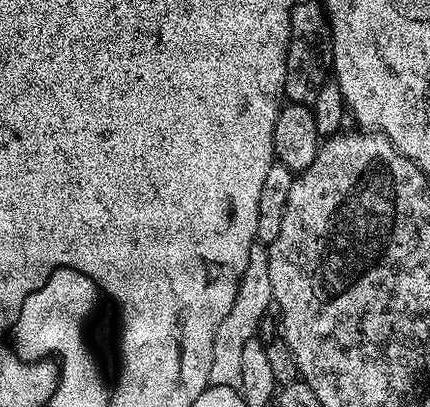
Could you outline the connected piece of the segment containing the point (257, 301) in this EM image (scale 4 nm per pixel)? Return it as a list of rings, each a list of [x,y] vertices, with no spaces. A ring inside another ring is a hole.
[[[253,259],[242,274],[240,289],[234,298],[234,306],[230,310],[230,314],[216,328],[212,361],[210,362],[209,385],[230,386],[239,389],[242,382],[242,349],[246,346],[246,342],[250,342],[257,335],[256,323],[263,318],[264,311],[268,307],[271,309],[273,304],[267,259]]]

